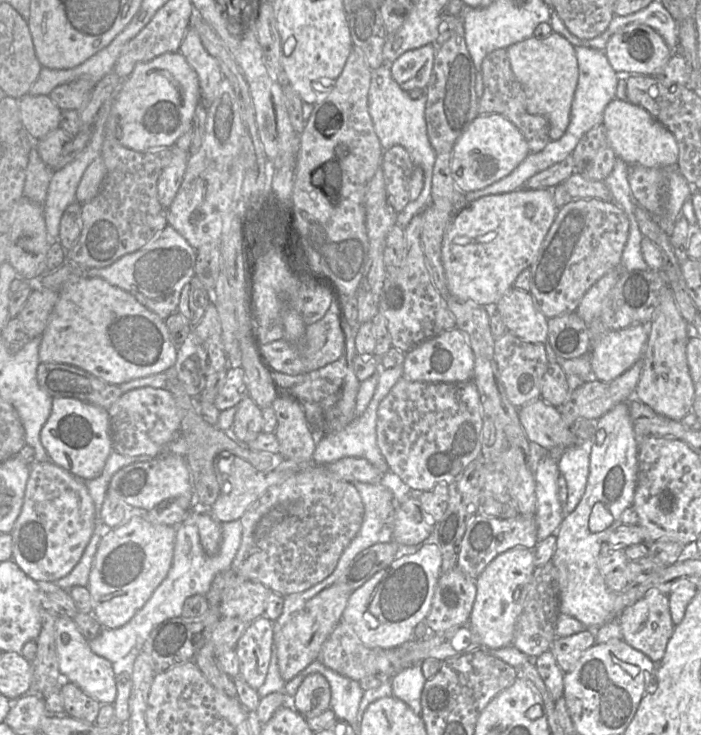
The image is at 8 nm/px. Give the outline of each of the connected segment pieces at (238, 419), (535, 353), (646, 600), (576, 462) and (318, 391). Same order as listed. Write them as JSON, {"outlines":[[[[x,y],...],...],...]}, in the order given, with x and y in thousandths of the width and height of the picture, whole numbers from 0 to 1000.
{"outlines":[[[[355,539],[345,543],[335,554],[338,558],[328,588],[337,599],[352,604],[374,588],[374,556]]],[[[722,450],[705,465],[705,488],[725,544],[736,554],[772,541],[773,517],[782,498],[777,471],[755,467]]],[[[939,803],[924,804],[914,815],[886,833],[883,848],[887,869],[894,876],[920,890],[936,903],[944,898],[963,853],[959,846],[954,816],[950,808]]],[[[849,592],[807,610],[796,623],[797,644],[807,653],[810,678],[805,686],[806,701],[813,699],[835,671],[842,642],[842,618]]],[[[486,486],[452,503],[411,510],[387,503],[387,514],[398,531],[424,544],[456,548],[469,537],[486,533],[494,509],[494,486]]]]}

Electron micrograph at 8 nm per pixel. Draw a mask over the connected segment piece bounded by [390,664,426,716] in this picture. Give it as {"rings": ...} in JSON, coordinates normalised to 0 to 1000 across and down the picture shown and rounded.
{"rings":[[[601,903],[573,912],[556,925],[559,946],[581,958],[592,971],[601,974],[601,944],[608,928]]]}

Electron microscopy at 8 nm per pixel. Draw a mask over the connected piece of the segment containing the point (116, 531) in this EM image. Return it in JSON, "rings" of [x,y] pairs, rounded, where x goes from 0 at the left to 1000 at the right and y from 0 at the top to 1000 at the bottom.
{"rings":[[[184,702],[171,716],[151,720],[127,782],[131,837],[148,856],[183,848],[237,786],[247,762],[251,717],[215,713],[201,702]]]}

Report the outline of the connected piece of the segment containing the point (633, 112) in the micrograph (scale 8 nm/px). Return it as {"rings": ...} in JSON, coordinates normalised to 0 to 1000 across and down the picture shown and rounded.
{"rings":[[[877,133],[864,144],[859,169],[872,201],[894,224],[964,227],[969,203],[963,186],[916,146]]]}

